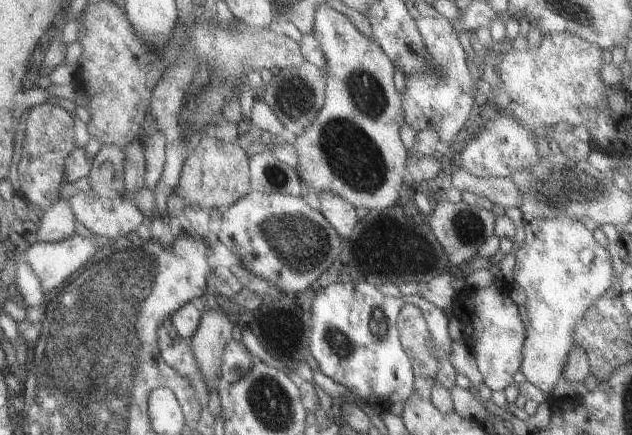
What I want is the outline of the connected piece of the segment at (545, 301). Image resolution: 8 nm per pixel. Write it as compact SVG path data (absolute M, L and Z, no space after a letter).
M558 215L523 223L524 239L514 252L512 284L524 291L526 331L519 370L528 383L549 393L561 377L565 359L572 351L573 327L597 297L613 285L611 260L606 249L592 238L580 220Z

